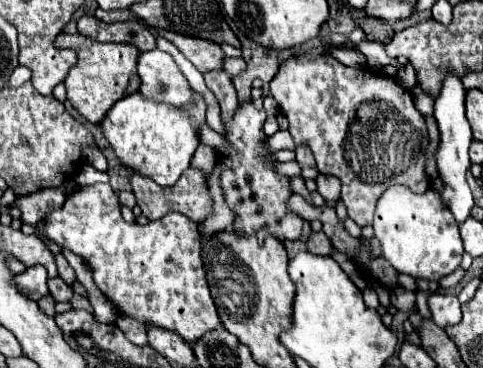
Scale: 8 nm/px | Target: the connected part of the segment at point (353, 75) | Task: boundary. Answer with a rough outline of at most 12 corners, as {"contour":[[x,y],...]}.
{"contour":[[329,54],[271,80],[295,146],[359,226],[429,190],[409,90]]}

